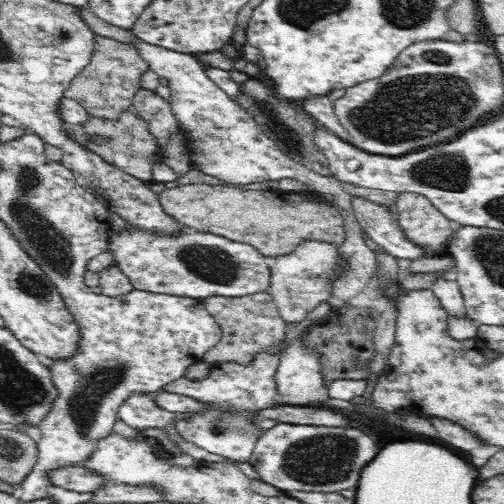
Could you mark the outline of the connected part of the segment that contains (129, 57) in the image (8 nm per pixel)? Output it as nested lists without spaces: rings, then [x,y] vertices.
[[[95,35],[90,64],[72,80],[64,96],[78,101],[91,116],[118,120],[122,113],[133,110],[134,96],[141,89],[142,74],[148,69],[150,65],[133,44]]]

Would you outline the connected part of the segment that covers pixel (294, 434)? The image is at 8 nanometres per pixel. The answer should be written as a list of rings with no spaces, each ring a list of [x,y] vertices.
[[[276,423],[257,440],[249,463],[256,469],[259,480],[277,489],[288,492],[340,493],[352,486],[358,486],[360,472],[378,455],[381,445],[378,438],[370,436],[358,428],[310,426],[307,424]]]

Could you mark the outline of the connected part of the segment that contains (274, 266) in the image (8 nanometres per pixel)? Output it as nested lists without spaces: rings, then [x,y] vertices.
[[[306,240],[300,242],[294,252],[270,260],[271,282],[268,292],[287,324],[305,321],[312,310],[332,300],[332,280],[345,268],[345,259],[339,250],[331,242]]]

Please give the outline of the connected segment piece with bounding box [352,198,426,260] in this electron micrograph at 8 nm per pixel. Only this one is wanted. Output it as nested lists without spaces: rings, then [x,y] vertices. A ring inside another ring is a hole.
[[[352,198],[352,202],[358,224],[375,244],[388,250],[388,254],[398,259],[414,260],[426,257],[424,249],[408,241],[402,229],[392,226],[388,207],[378,206],[360,198]]]

